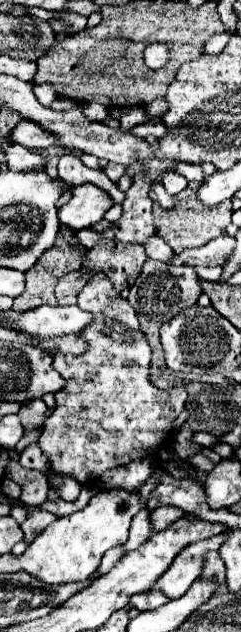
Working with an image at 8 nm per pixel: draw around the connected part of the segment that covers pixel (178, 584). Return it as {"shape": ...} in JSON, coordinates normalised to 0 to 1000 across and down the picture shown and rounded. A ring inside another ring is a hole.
{"shape":[[[921,848],[830,854],[805,861],[780,861],[705,892],[705,899],[631,924],[639,934],[680,937],[697,946],[739,946],[780,937],[797,921],[830,911],[830,899],[846,892],[855,873],[905,870],[905,861],[921,858]]]}

